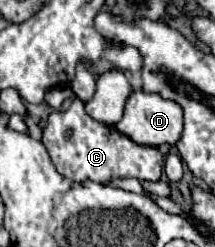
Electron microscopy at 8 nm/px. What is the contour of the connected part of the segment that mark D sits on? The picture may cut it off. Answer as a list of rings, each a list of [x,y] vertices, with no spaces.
[[[135,89],[129,95],[123,119],[115,127],[139,145],[153,145],[153,147],[159,147],[163,143],[175,145],[183,131],[183,109],[181,105],[177,105],[177,101],[163,99],[159,93],[145,93],[143,89]]]

